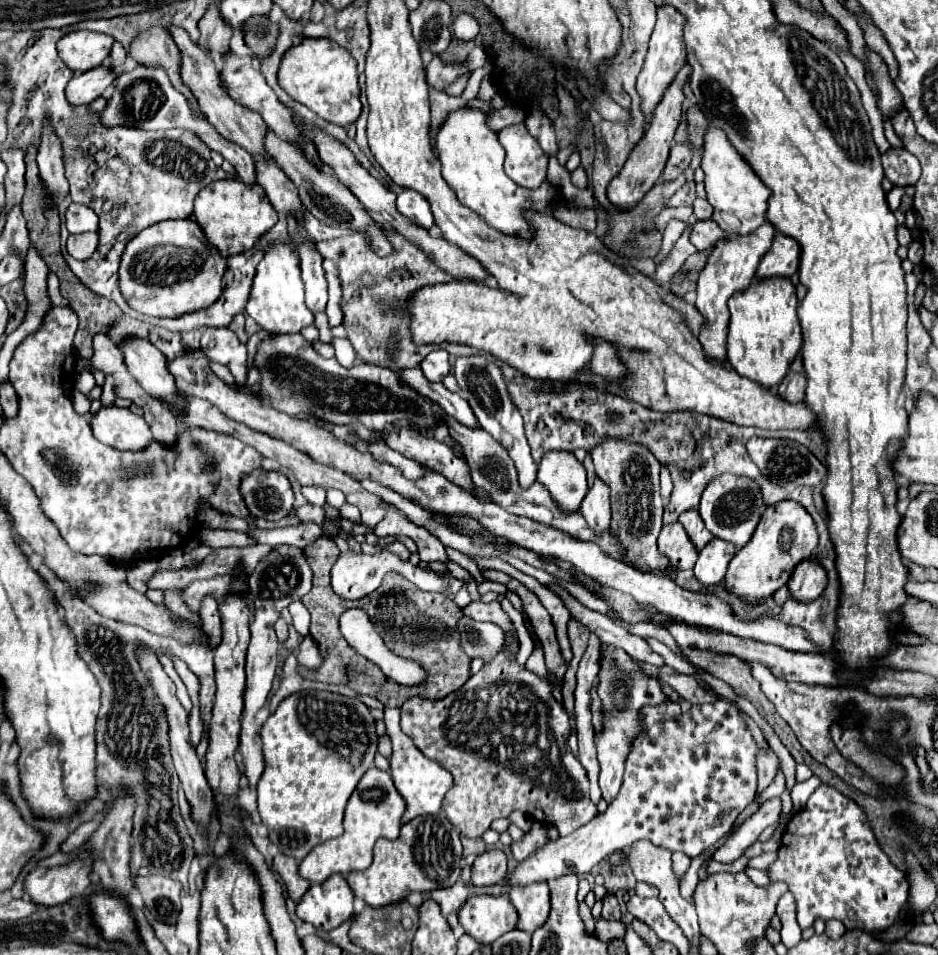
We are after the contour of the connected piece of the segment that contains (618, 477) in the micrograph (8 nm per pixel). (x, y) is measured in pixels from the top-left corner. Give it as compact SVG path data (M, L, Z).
M607 439L591 451L595 473L611 489L611 531L621 541L623 557L641 573L653 573L669 565L667 557L657 553L657 535L661 531L663 501L659 497L659 461L645 445Z

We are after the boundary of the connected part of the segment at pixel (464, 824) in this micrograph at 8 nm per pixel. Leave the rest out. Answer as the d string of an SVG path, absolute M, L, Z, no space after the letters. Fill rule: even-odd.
M503 649L487 669L481 669L459 689L459 701L455 695L447 695L439 701L407 699L401 707L401 727L425 757L453 773L453 787L443 799L443 811L465 837L481 837L481 833L489 829L491 821L507 817L515 809L527 813L527 807L531 805L537 807L537 811L543 811L545 821L555 825L563 837L597 815L593 809L597 805L589 799L587 771L571 755L567 745L571 731L567 711L555 701L551 685L545 679L517 665L515 659L505 657ZM507 753L519 753L517 767L515 761L507 761Z

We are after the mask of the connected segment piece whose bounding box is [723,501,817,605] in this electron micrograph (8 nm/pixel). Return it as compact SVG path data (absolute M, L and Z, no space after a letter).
M781 501L777 505L771 505L765 509L765 513L761 515L761 523L757 525L751 541L741 549L737 551L737 555L731 559L729 567L727 567L727 575L723 579L723 587L741 597L745 603L749 605L757 605L757 603L763 603L767 597L773 597L777 589L781 589L783 585L787 585L793 569L805 561L805 559L811 559L813 555L813 549L817 547L817 529L815 529L815 523L811 519L811 515L795 501Z

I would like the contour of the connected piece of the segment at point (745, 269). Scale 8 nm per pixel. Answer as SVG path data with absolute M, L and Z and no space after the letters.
M767 223L767 225L763 225L763 229L757 229L755 233L751 233L751 237L733 237L733 239L729 237L727 241L719 241L719 245L711 251L711 255L707 259L707 265L699 273L695 307L699 309L699 313L705 319L705 323L699 331L699 343L703 345L703 351L705 351L707 357L711 357L715 361L727 361L727 349L725 349L727 329L729 329L727 301L735 293L749 287L761 257L771 247L773 235L775 235L775 227L771 223Z

